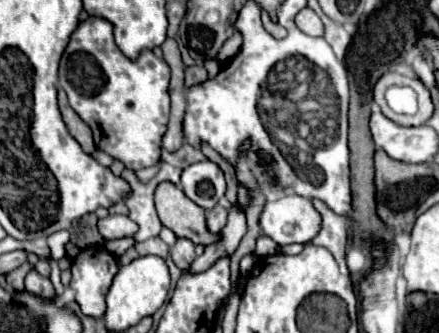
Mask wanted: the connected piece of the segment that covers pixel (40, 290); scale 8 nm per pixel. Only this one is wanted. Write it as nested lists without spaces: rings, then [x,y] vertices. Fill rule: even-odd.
[[[31,270],[25,278],[25,290],[33,296],[41,296],[45,302],[53,302],[53,296],[55,296],[55,290],[53,290],[53,284],[49,278],[37,274],[35,270]]]

